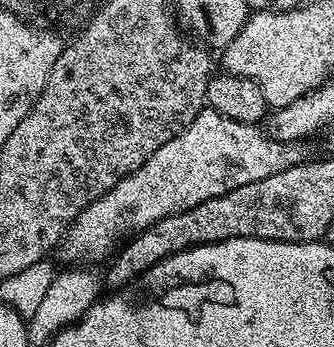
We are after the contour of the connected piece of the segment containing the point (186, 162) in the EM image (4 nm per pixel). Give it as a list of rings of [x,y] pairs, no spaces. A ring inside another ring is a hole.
[[[207,106],[179,136],[164,142],[164,146],[160,146],[160,150],[156,150],[156,154],[152,154],[144,166],[137,168],[132,175],[125,176],[117,186],[108,190],[108,194],[84,209],[66,229],[66,234],[56,249],[56,256],[66,266],[74,266],[79,262],[86,266],[98,266],[101,260],[109,261],[120,242],[125,241],[135,230],[144,229],[192,206],[200,206],[200,202],[208,202],[208,198],[216,198],[240,186],[248,186],[248,182],[260,182],[272,174],[283,172],[297,164],[305,164],[308,159],[305,146],[302,142],[276,141],[259,125],[236,122]]]

